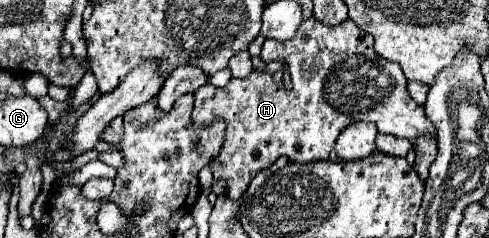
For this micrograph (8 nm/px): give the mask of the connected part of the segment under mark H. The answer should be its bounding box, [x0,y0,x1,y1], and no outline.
[193,16,437,200]

